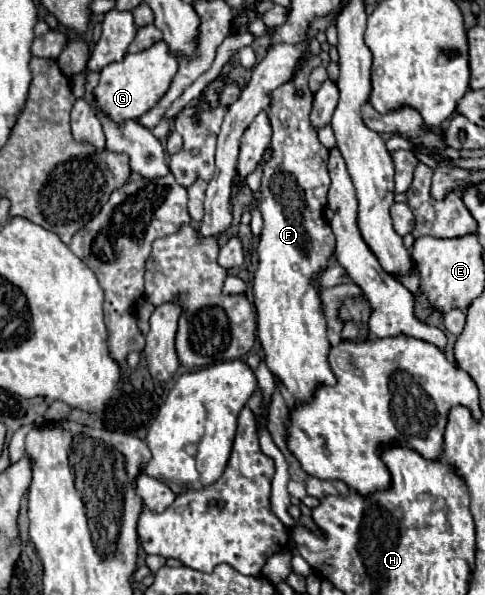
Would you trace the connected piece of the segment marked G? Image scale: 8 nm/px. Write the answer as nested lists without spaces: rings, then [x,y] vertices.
[[[156,42],[138,54],[126,54],[122,62],[112,62],[102,68],[100,82],[94,88],[94,108],[98,114],[110,118],[118,126],[122,126],[126,120],[136,120],[158,104],[158,100],[170,88],[176,70],[178,60],[168,52],[166,42]]]

